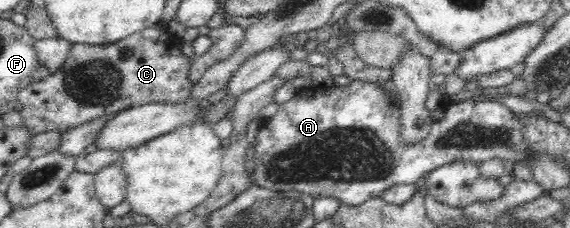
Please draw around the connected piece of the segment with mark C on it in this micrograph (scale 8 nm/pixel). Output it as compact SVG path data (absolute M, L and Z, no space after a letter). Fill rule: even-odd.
M158 23L110 44L72 43L68 57L64 59L60 69L20 90L19 101L22 109L19 112L24 121L24 127L32 135L52 133L52 131L62 133L96 120L97 117L116 114L137 105L186 101L190 98L190 89L193 85L188 80L188 71L190 71L193 60L180 52L182 43L181 36L173 34L166 27L159 26ZM124 47L132 49L132 56L129 59L120 56L120 51Z

